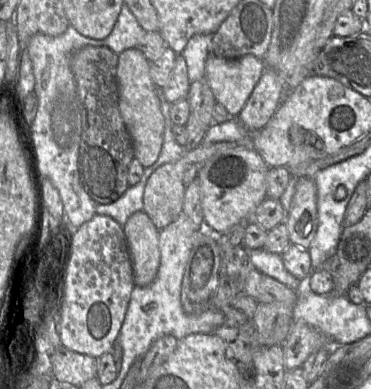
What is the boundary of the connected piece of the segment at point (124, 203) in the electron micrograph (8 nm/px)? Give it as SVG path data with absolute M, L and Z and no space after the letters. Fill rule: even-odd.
M163 138L163 145L158 159L150 167L145 168L140 181L134 186L129 186L125 193L115 202L110 204L96 205L96 214L110 216L116 222L123 226L132 214L143 210L143 194L148 178L154 172L154 168L171 162L171 160L167 160L158 164L158 161L162 156L165 148L164 143L165 139Z

